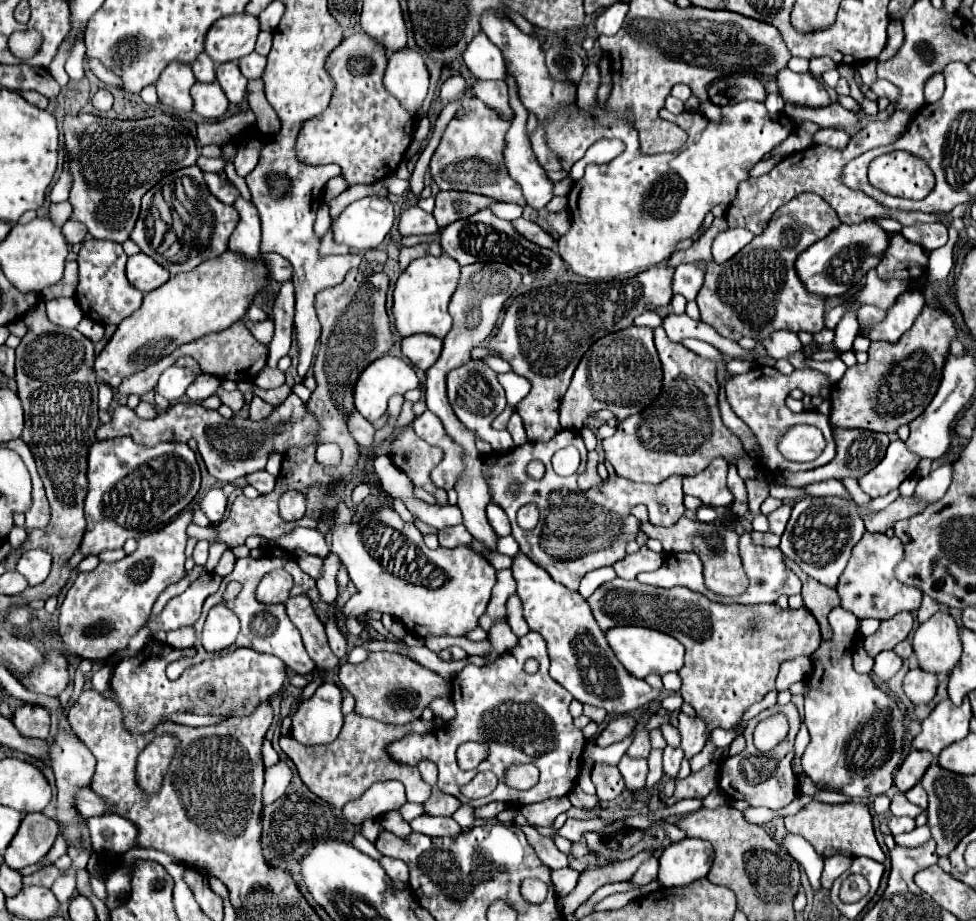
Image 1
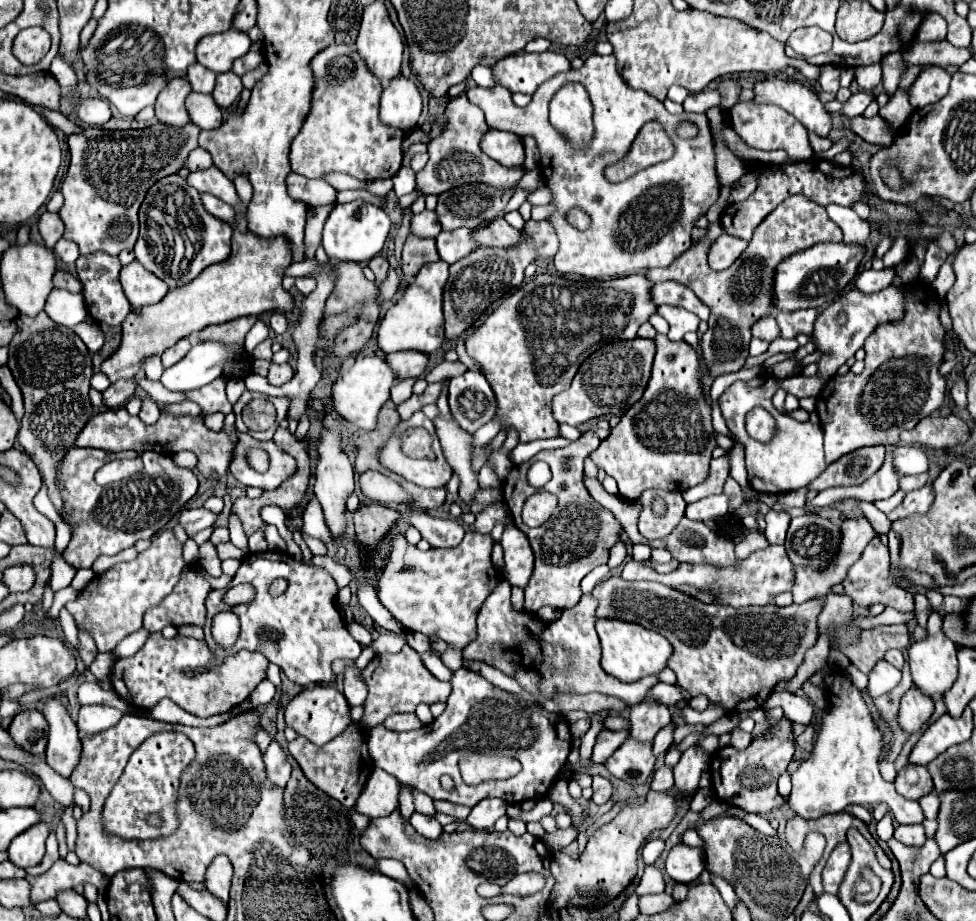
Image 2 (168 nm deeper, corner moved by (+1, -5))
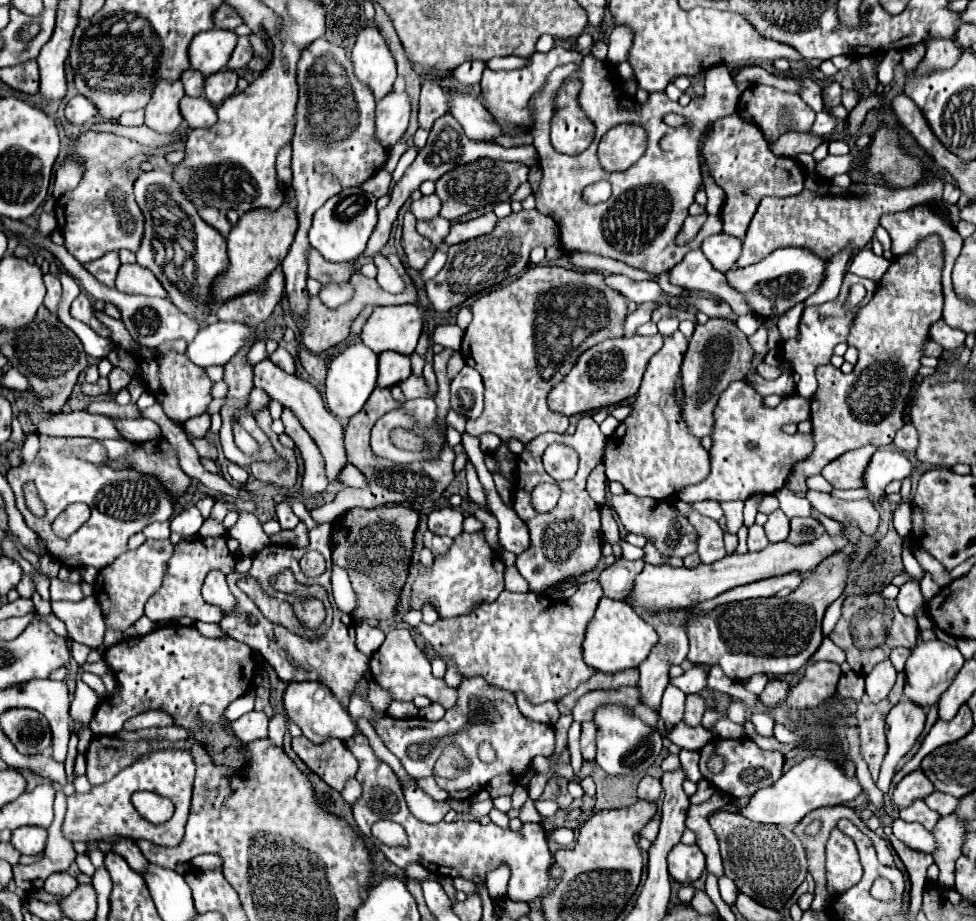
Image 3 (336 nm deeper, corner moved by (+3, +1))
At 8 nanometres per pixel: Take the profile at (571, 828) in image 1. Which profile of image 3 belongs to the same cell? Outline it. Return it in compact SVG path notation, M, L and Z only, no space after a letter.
M536 800L536 810L544 816L544 818L550 818L558 812L558 804L554 800Z

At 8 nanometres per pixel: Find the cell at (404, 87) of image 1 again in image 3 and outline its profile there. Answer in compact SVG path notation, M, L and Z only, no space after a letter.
M388 92L376 104L376 132L382 146L392 148L406 132L410 120L410 96L406 92Z

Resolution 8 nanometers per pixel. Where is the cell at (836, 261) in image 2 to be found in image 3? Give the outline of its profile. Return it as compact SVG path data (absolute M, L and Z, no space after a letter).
M780 248L780 250L774 250L768 258L764 258L758 264L738 268L738 270L728 270L726 278L730 286L746 294L746 300L750 302L750 306L754 306L758 316L770 318L794 308L796 304L804 302L810 294L814 294L826 278L826 266L828 266L828 260L816 256L812 250Z

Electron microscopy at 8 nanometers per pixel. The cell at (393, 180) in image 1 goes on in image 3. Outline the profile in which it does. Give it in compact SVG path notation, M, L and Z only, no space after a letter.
M410 146L404 154L402 154L402 158L400 158L400 162L398 162L398 166L396 166L396 170L394 170L394 182L398 182L400 178L402 178L402 174L404 174L404 170L414 162L414 158L416 158L416 154L418 154L418 150L414 148L414 146Z

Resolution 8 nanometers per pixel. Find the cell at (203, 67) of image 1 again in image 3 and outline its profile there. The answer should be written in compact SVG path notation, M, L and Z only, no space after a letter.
M188 68L182 76L180 76L184 90L188 96L202 96L204 94L204 80L206 76L194 68Z

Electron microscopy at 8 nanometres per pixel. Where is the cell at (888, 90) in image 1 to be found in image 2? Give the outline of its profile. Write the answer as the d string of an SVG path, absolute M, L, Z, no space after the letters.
M856 92L848 98L848 102L842 106L840 110L840 116L844 120L850 120L852 116L858 116L864 112L864 108L874 100L874 94L868 94L868 92Z

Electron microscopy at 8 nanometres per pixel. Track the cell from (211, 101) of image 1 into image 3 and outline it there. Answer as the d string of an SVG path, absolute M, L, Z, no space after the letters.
M184 96L180 100L180 112L190 128L210 128L216 124L216 108L204 96Z

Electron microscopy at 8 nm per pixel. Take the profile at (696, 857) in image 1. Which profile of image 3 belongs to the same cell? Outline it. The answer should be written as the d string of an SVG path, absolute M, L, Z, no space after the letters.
M680 842L668 854L668 872L680 884L696 882L702 876L704 868L704 854L696 844L688 846Z

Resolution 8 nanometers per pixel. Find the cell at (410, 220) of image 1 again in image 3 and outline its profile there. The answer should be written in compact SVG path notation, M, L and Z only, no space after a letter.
M424 196L422 200L418 202L412 202L410 206L410 212L416 216L416 220L432 220L438 216L440 212L440 202L438 202L438 196Z

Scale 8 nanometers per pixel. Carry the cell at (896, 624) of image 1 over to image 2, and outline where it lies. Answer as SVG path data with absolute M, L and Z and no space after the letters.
M896 624L896 626L876 626L872 630L862 630L860 640L852 648L842 648L840 652L848 656L848 660L860 672L870 674L876 662L882 660L890 648L904 650L908 646L910 646L908 626Z

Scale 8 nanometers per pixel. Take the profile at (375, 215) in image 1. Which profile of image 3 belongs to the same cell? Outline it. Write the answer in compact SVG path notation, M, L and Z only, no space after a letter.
M346 188L338 196L332 196L322 208L316 210L312 228L308 232L312 248L316 248L330 262L348 262L356 260L368 244L374 226L378 224L376 198L360 188Z

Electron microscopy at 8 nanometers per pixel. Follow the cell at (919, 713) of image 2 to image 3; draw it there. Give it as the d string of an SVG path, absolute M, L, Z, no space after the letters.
M902 698L890 710L890 714L886 718L888 754L884 758L880 778L876 782L876 786L882 790L882 794L886 794L890 790L894 766L914 746L914 742L918 740L918 736L924 730L924 722L926 722L926 710L922 710L922 706L918 706L914 702L908 702L908 698Z

